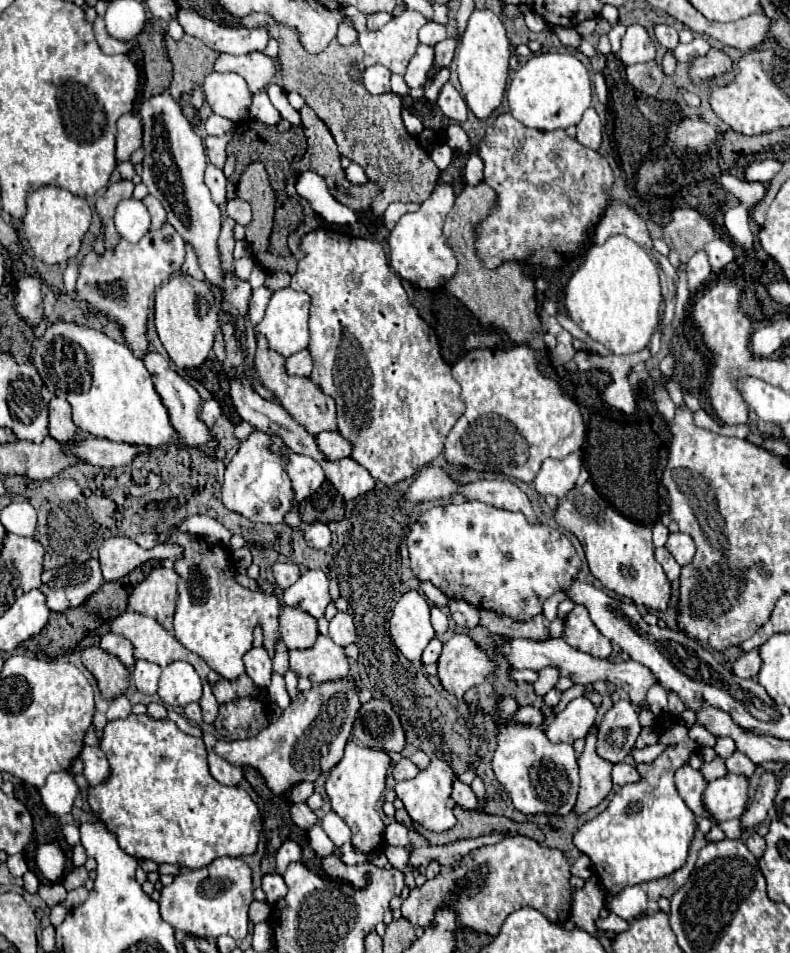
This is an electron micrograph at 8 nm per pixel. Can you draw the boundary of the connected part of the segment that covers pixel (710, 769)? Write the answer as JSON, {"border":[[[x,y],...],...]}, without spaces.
{"border":[[[716,756],[712,762],[704,762],[700,766],[700,772],[702,772],[702,776],[704,776],[706,782],[716,780],[716,778],[724,778],[728,774],[726,764],[724,764],[724,758],[720,758],[720,756]]]}

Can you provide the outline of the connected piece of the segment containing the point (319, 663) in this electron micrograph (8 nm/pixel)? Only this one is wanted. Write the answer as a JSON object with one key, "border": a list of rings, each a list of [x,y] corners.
{"border":[[[318,636],[316,644],[308,650],[290,650],[290,668],[298,676],[308,676],[314,684],[322,684],[328,680],[342,680],[350,676],[350,664],[342,646],[334,644],[328,636]]]}

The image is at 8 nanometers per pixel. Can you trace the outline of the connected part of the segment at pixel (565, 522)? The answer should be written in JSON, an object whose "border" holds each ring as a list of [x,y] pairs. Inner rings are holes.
{"border":[[[588,480],[584,486],[574,486],[554,510],[558,526],[570,530],[582,544],[590,572],[612,592],[632,598],[634,604],[642,604],[652,610],[666,610],[670,598],[670,584],[662,566],[654,558],[652,530],[630,522],[612,510],[594,490]]]}

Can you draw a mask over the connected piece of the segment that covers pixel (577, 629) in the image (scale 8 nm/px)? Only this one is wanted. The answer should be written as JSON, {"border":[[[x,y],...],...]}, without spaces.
{"border":[[[576,604],[570,616],[566,618],[564,640],[572,644],[572,648],[580,648],[582,652],[588,652],[592,656],[608,658],[612,652],[610,640],[594,626],[594,622],[588,616],[586,606],[582,604]]]}

